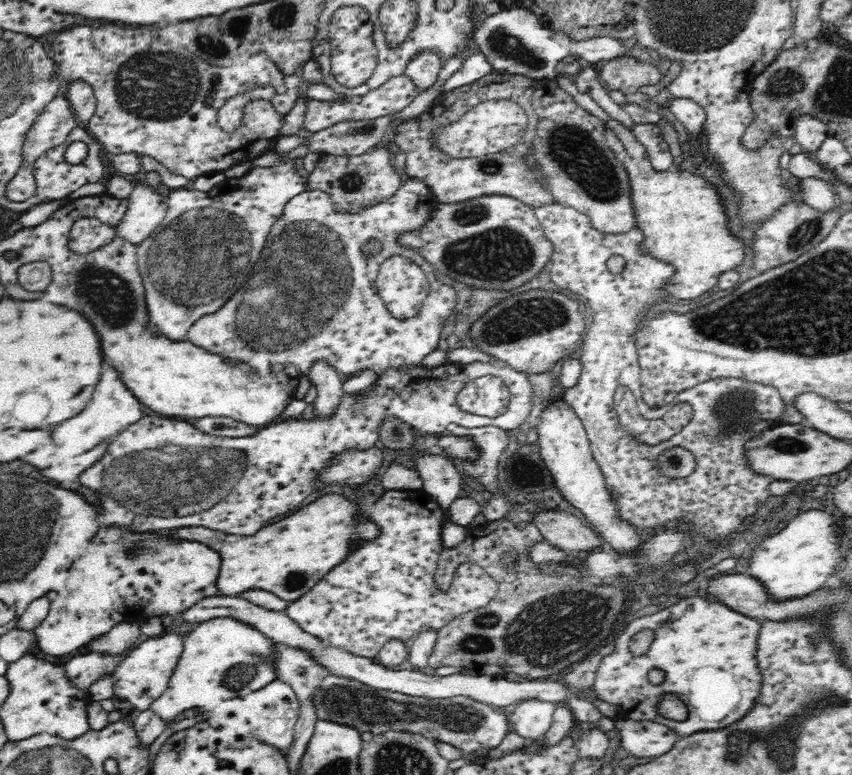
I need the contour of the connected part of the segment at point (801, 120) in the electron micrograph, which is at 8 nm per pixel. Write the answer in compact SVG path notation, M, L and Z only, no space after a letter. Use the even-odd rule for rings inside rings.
M800 113L795 118L796 142L802 146L802 152L812 154L828 137L828 126L810 113Z

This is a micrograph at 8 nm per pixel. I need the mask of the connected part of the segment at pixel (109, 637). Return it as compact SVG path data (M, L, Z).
M120 623L114 626L110 632L92 640L88 650L101 653L120 653L124 649L132 647L140 634L138 623Z

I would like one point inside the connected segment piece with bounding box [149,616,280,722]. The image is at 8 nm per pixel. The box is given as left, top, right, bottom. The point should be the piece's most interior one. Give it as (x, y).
(224, 657)

